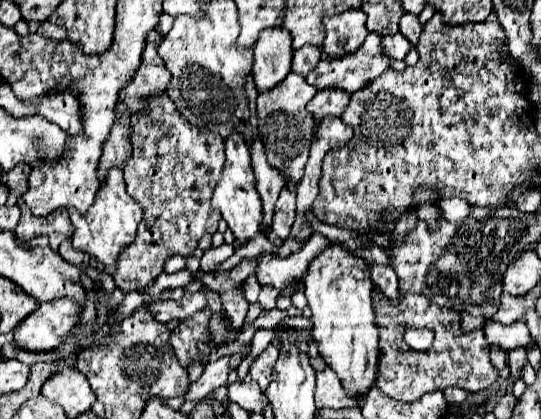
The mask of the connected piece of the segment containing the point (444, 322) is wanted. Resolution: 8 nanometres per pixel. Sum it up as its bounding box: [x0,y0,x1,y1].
[372,293,498,403]

